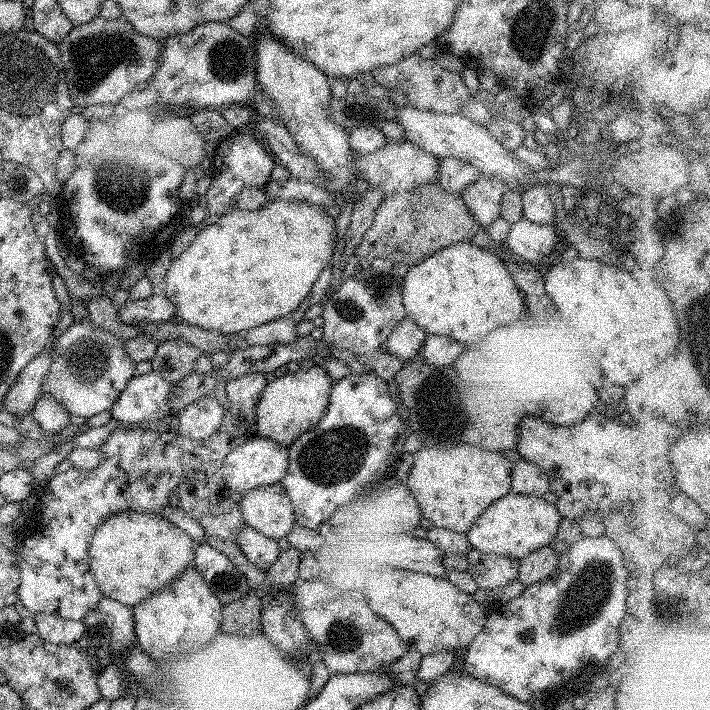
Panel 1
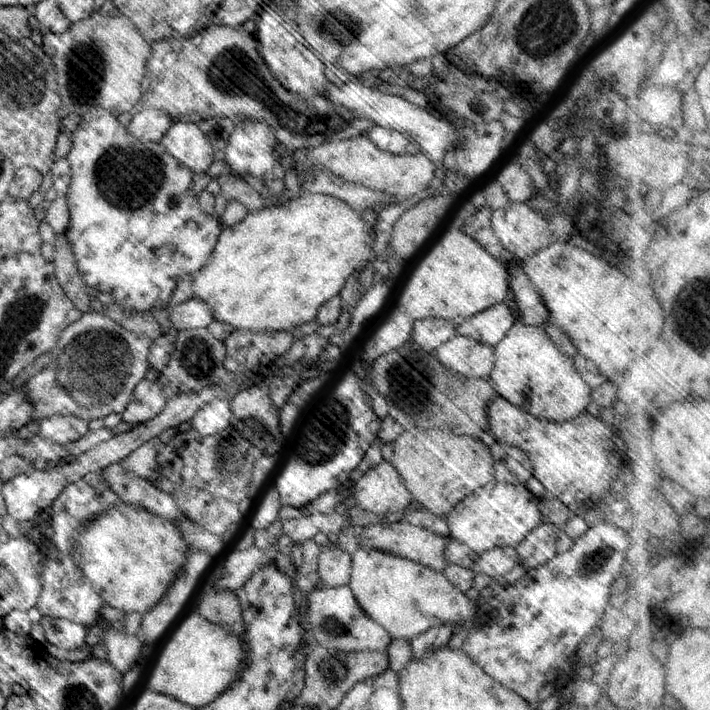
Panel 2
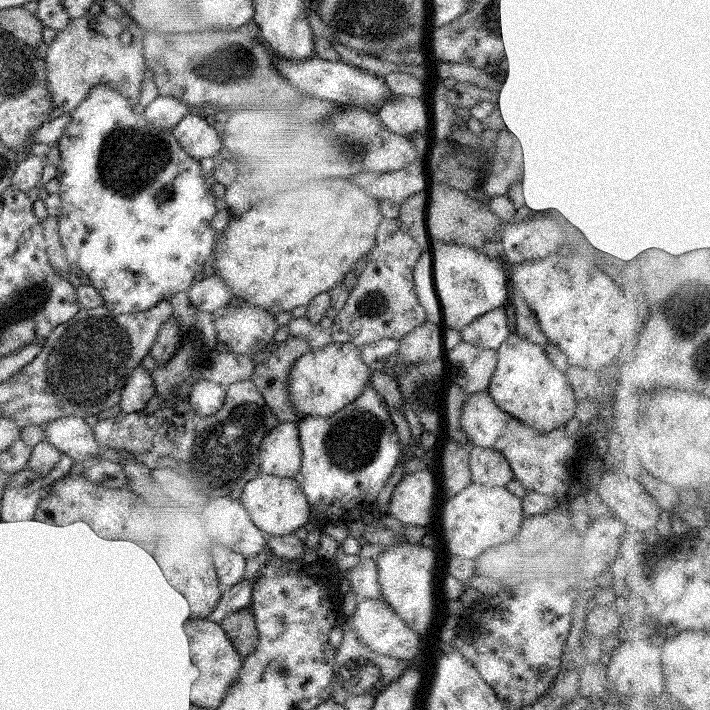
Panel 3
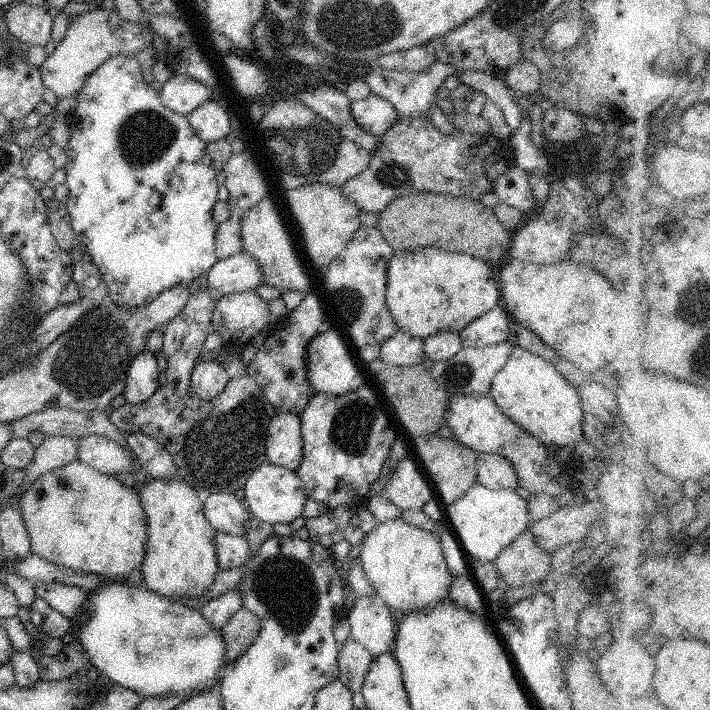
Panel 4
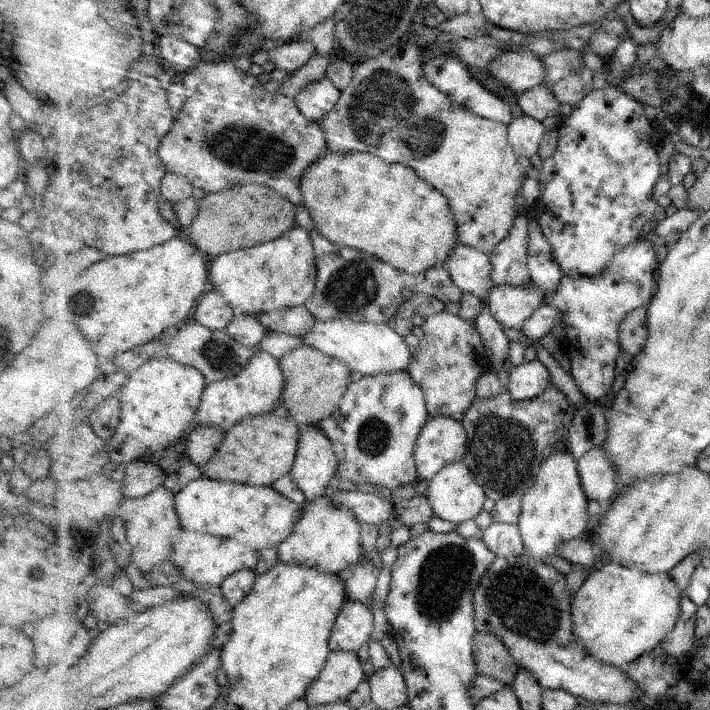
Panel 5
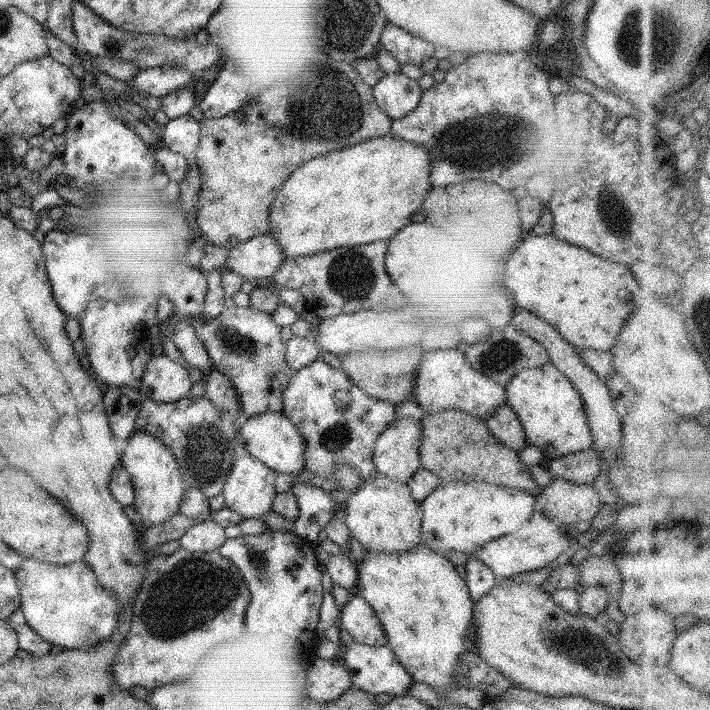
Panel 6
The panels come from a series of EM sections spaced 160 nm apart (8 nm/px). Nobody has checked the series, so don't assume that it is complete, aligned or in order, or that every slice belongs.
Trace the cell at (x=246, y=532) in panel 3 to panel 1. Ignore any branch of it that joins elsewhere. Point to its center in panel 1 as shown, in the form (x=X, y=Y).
(x=263, y=552)

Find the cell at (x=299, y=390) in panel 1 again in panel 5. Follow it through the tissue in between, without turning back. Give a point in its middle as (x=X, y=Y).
(x=366, y=348)

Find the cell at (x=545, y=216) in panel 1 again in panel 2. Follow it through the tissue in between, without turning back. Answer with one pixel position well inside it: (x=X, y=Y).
(x=518, y=185)

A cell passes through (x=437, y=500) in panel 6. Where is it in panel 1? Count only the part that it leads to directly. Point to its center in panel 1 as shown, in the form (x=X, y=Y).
(x=516, y=524)

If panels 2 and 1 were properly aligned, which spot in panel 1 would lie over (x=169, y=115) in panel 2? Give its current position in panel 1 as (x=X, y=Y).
(x=162, y=110)

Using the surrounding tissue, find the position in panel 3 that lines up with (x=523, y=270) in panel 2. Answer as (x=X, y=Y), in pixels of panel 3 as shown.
(x=522, y=280)

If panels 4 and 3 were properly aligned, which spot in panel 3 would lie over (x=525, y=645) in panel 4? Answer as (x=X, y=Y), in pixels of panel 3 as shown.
(x=523, y=637)

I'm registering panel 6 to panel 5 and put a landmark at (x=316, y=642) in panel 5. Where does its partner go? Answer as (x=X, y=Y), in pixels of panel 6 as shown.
(x=393, y=642)

